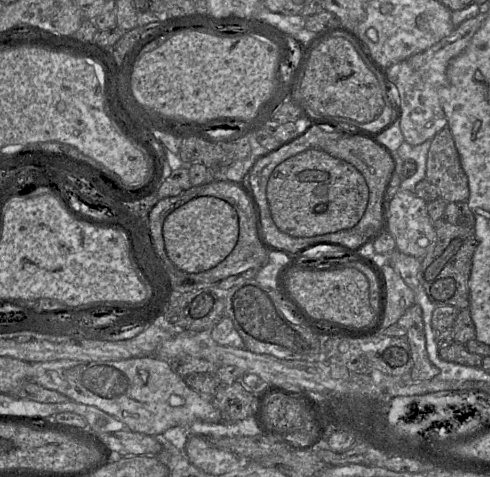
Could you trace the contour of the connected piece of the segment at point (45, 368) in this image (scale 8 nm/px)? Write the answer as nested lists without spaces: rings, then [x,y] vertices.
[[[155,355],[133,357],[114,361],[81,361],[62,359],[31,363],[31,379],[39,385],[56,390],[70,400],[95,406],[122,421],[128,429],[150,436],[163,434],[167,429],[185,425],[196,420],[219,423],[222,421],[220,411],[212,404],[211,398],[201,396],[190,388],[183,377],[175,373],[167,359]]]

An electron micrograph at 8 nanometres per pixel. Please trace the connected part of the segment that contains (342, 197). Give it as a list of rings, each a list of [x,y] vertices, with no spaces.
[[[308,149],[273,170],[266,195],[273,222],[280,231],[292,237],[312,237],[357,225],[368,205],[369,188],[351,164],[321,149]]]

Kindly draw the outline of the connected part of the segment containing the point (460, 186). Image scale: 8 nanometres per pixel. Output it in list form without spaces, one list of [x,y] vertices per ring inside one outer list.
[[[447,126],[431,140],[426,160],[426,179],[438,188],[445,202],[467,202],[468,178]]]

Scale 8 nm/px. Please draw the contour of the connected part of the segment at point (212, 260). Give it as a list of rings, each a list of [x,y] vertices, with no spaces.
[[[213,196],[196,197],[173,210],[163,224],[163,238],[169,259],[186,273],[201,273],[222,262],[235,248],[240,213],[228,202]]]

